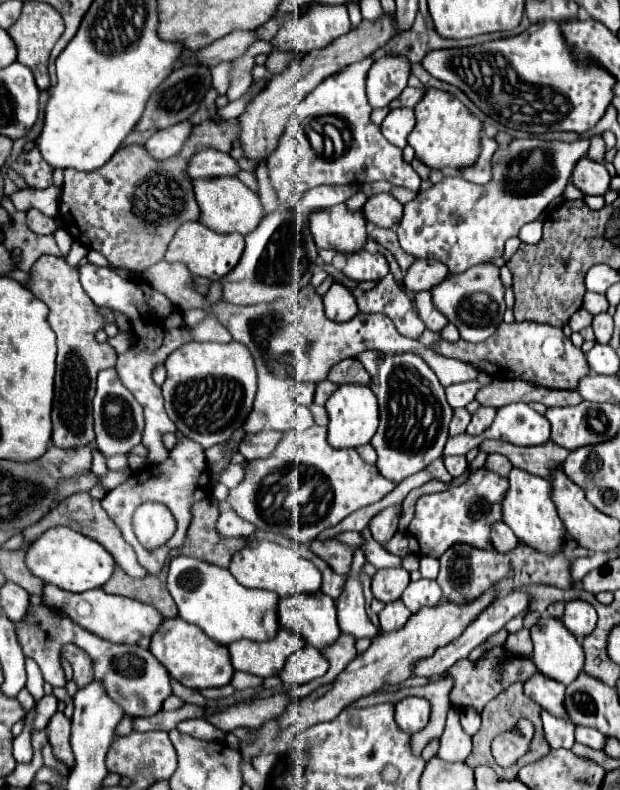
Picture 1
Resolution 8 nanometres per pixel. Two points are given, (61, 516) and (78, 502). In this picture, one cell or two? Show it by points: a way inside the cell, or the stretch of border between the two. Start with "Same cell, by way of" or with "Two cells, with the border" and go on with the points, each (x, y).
Same cell, by way of (70, 510)

